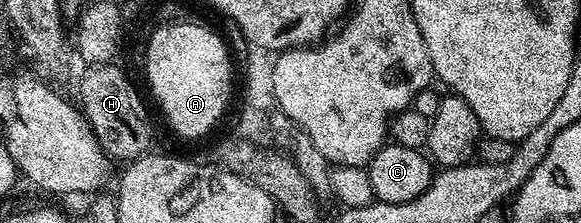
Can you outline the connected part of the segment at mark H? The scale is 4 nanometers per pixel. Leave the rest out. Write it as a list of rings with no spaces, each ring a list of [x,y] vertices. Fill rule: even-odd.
[[[116,62],[98,64],[87,69],[88,73],[80,80],[80,100],[78,107],[84,113],[85,120],[91,126],[92,132],[101,148],[108,153],[109,157],[120,159],[120,162],[131,162],[138,156],[143,156],[149,151],[148,143],[152,136],[148,133],[148,116],[144,113],[144,104],[136,93],[134,85],[128,81],[128,76],[116,65]]]

